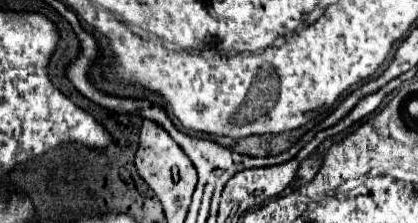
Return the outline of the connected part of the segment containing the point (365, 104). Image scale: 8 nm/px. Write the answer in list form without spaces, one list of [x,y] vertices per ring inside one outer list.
[[[390,81],[388,85],[384,85],[382,89],[378,89],[376,93],[372,93],[372,95],[366,95],[366,97],[362,97],[360,101],[358,101],[358,105],[354,105],[354,109],[342,119],[342,121],[348,121],[348,127],[352,125],[352,123],[356,123],[358,119],[362,119],[362,117],[366,117],[366,115],[370,115],[372,111],[376,111],[376,107],[382,103],[382,99],[394,89],[396,85],[394,85],[394,81]]]

